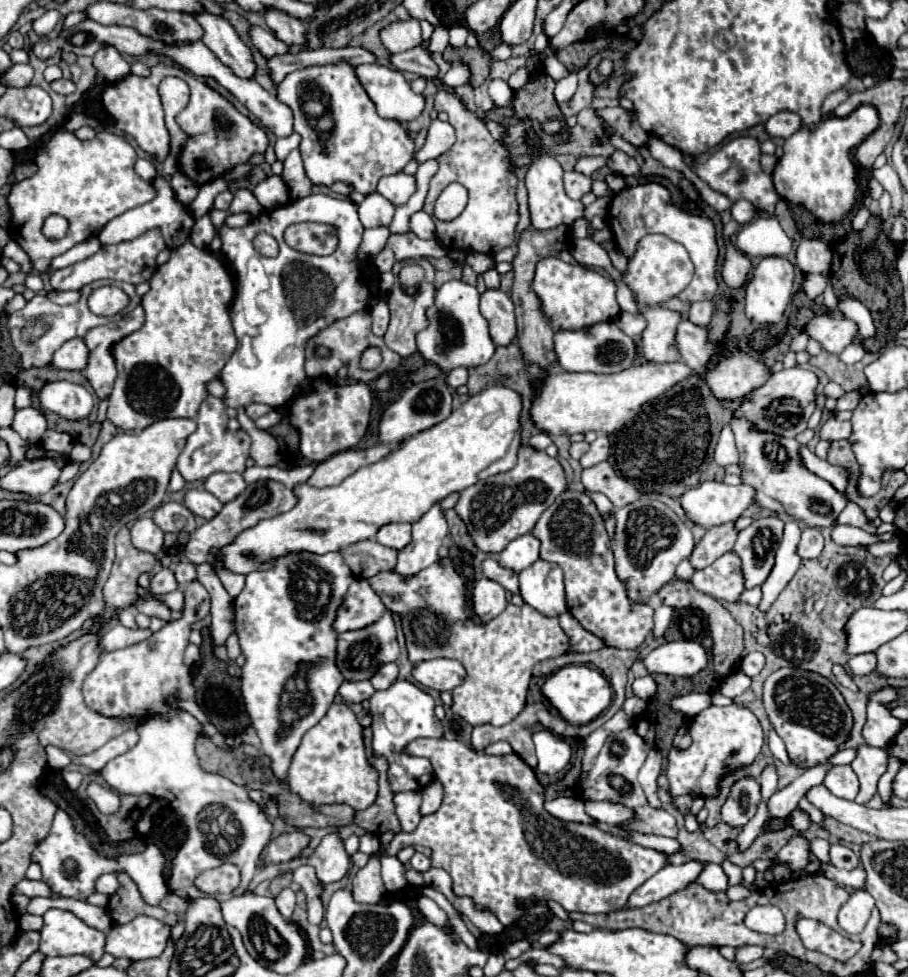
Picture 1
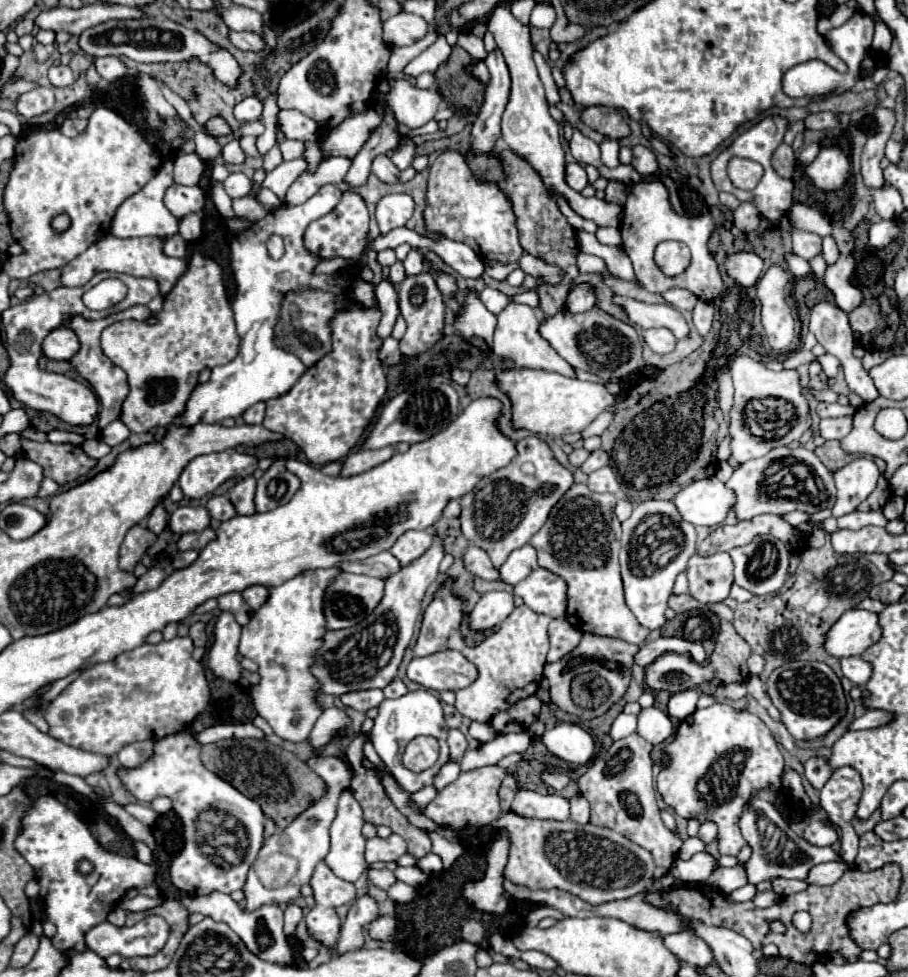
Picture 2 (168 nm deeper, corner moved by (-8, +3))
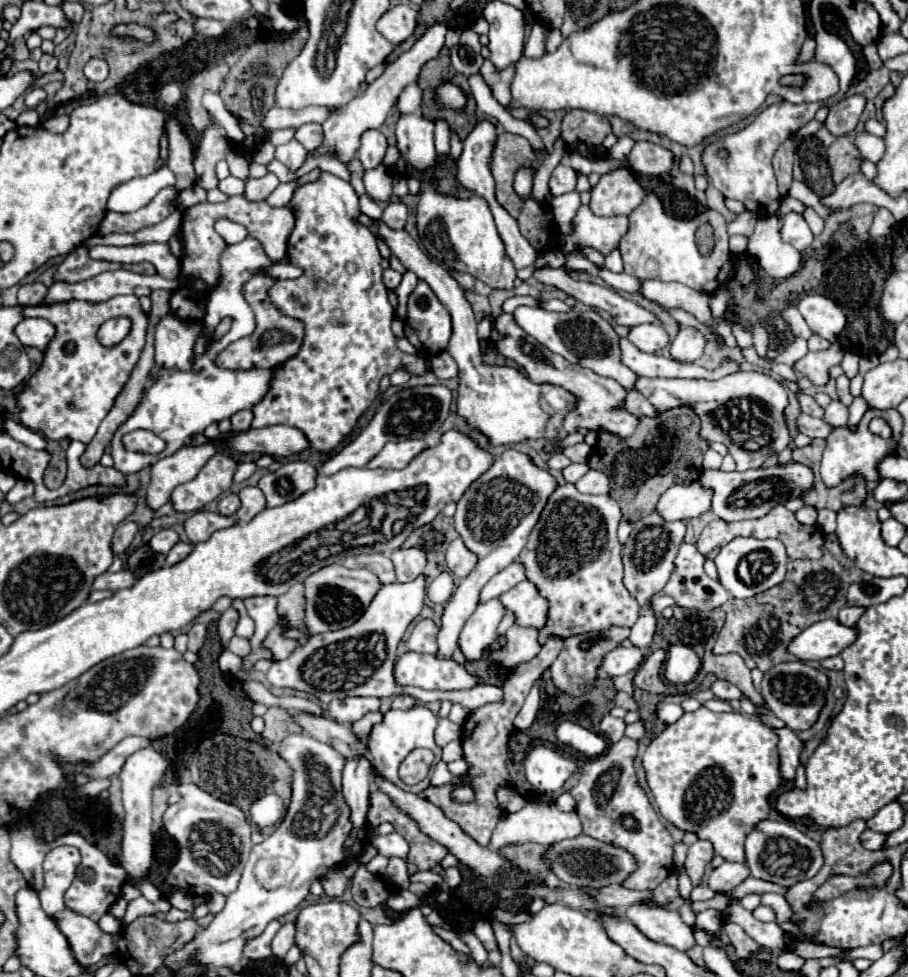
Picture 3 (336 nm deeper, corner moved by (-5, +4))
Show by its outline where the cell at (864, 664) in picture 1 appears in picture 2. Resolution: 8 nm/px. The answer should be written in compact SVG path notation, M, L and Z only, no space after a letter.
M861 657L841 659L841 669L843 669L843 675L845 675L849 681L853 681L855 685L859 685L859 687L863 687L863 685L869 681L871 673L873 673L871 663L865 661L865 659L861 659Z

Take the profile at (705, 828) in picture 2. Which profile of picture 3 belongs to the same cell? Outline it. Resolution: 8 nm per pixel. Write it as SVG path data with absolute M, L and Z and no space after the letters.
M698 840L688 848L688 858L686 858L684 866L686 866L686 872L694 886L698 886L698 882L704 874L704 868L712 858L714 858L714 848L708 840Z

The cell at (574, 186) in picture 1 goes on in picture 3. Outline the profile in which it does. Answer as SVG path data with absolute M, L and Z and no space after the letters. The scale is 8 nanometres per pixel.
M558 164L556 170L550 176L550 194L560 196L566 192L572 192L576 186L576 172L564 164Z

